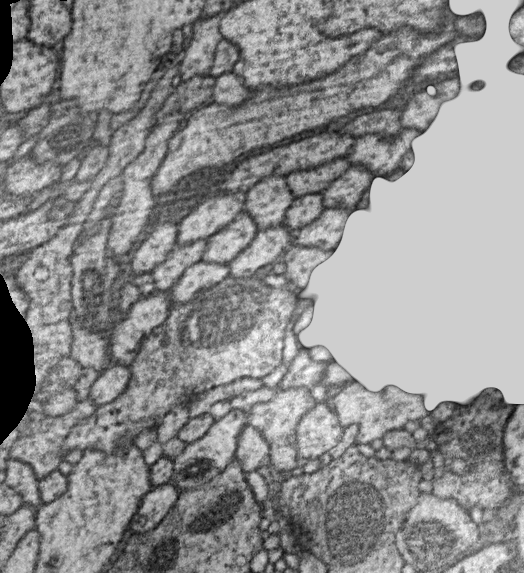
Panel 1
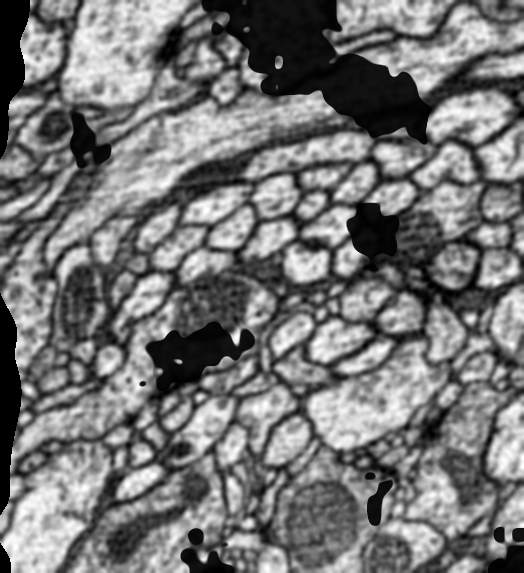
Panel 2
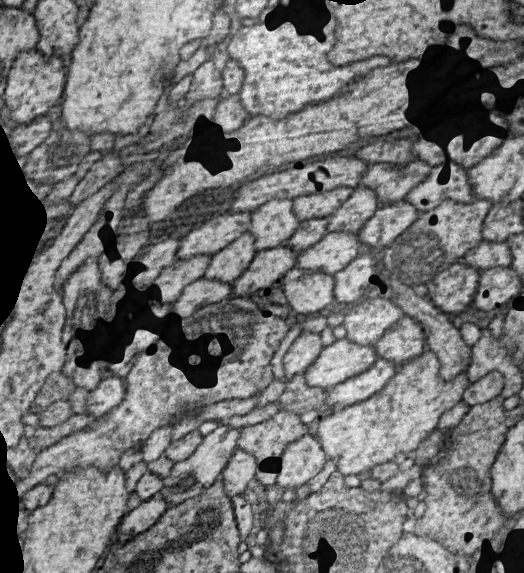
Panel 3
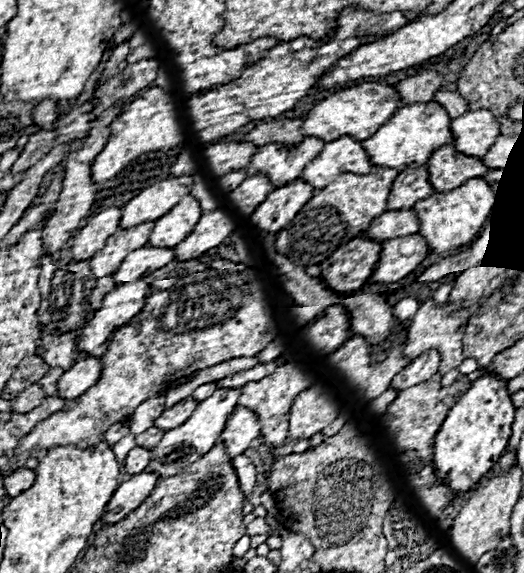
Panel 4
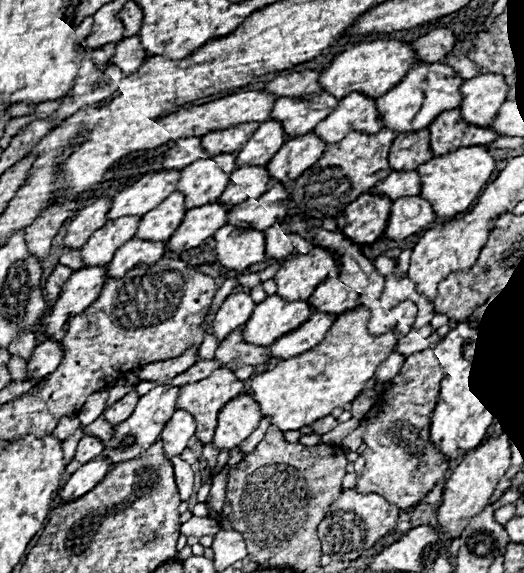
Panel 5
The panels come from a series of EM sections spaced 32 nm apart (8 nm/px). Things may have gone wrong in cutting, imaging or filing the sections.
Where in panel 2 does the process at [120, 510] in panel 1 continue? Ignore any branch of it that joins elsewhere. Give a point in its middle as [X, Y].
[60, 505]

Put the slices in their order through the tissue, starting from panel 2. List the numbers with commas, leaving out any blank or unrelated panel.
2, 5, 3, 4, 1

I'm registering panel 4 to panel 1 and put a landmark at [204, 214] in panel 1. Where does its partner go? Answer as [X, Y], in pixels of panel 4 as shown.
[147, 199]

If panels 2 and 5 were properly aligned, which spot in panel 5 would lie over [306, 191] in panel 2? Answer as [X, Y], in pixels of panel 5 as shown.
[214, 153]

